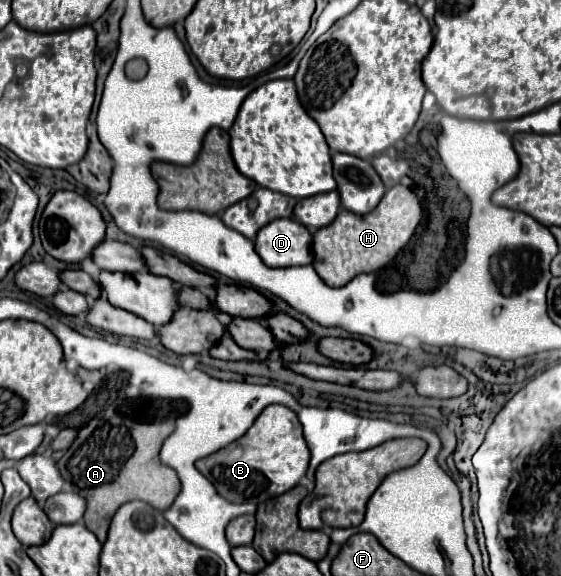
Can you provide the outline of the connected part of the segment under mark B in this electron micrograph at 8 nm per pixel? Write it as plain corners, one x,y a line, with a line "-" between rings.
269,405
241,439
199,459
195,465
227,501
259,505
299,483
309,467
309,447
297,415
285,405

